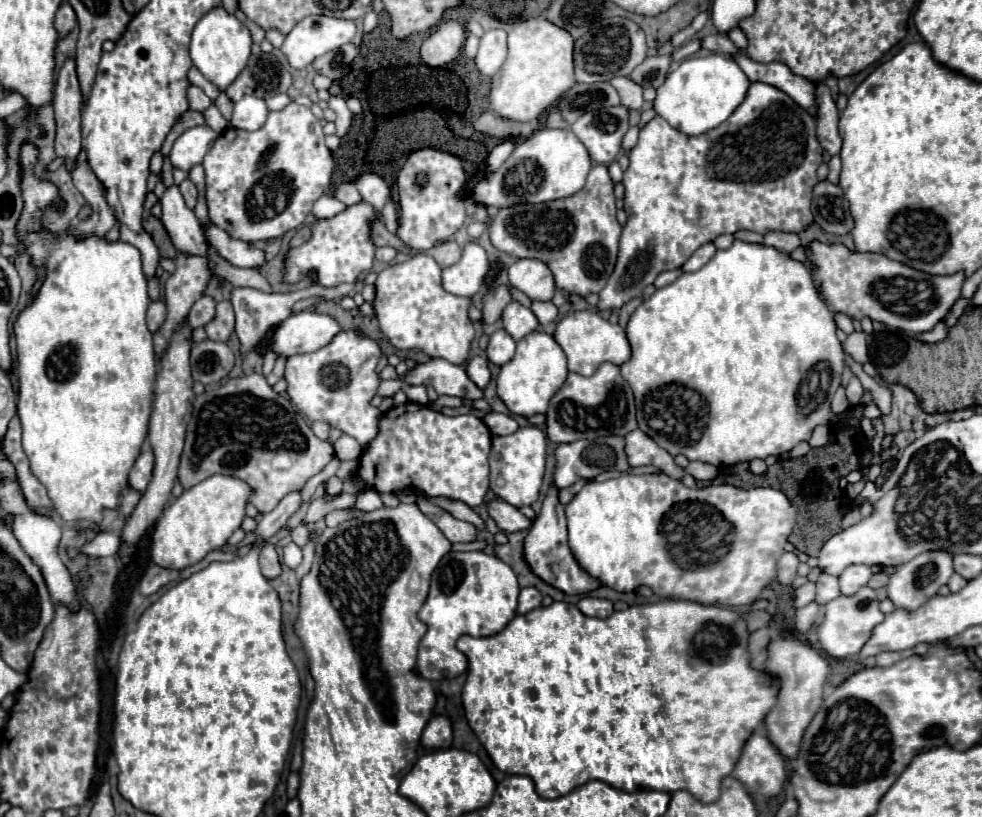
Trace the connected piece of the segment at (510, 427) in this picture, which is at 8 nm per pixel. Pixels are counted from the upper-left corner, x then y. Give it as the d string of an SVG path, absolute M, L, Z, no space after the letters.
M487 413L483 421L494 435L512 435L518 431L518 423L504 413Z

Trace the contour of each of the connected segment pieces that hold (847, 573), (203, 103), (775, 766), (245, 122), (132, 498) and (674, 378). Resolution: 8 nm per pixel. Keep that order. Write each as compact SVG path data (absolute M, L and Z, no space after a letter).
M852 565L846 567L840 575L840 591L842 595L854 595L860 587L864 587L872 577L872 569L868 565Z
M194 85L188 87L188 103L190 103L190 109L196 109L196 111L200 111L200 113L202 113L206 107L212 105L210 99L204 95L204 91L198 89L198 87L194 87Z
M756 731L744 745L732 777L742 781L750 793L776 797L786 781L784 757L766 735Z
M246 95L238 103L234 103L234 115L232 115L230 123L236 129L256 131L266 123L266 117L268 117L268 107L266 107L264 99L256 99L254 95Z
M130 489L130 491L124 493L124 497L122 497L122 507L120 507L120 517L122 517L122 519L126 519L128 513L134 511L134 507L136 507L138 501L140 501L140 497L142 497L142 493L140 493L140 491L134 491L134 489Z
M736 239L730 249L716 251L716 255L702 269L694 273L682 273L668 287L656 289L656 293L632 313L626 325L626 335L632 347L632 357L624 365L620 365L620 371L636 397L638 427L670 455L682 453L690 461L704 461L716 467L732 465L738 461L766 459L768 455L778 457L780 453L796 447L800 441L808 441L816 425L832 425L836 421L836 415L830 411L830 403L836 389L840 387L840 375L844 371L844 351L836 337L832 311L820 299L806 265L794 261L788 253L778 251L776 247L768 247L762 243L744 243Z

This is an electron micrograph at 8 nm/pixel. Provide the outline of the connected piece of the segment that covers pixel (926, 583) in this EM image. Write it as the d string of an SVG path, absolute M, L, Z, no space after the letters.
M924 551L918 557L914 557L912 561L900 565L896 569L896 573L890 575L890 583L886 587L888 589L888 597L894 601L894 605L898 609L918 609L930 597L934 597L936 591L942 585L946 585L946 581L950 579L952 573L954 573L952 553L948 553L948 551Z

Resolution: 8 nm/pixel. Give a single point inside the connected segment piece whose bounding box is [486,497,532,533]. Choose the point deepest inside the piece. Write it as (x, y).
(508, 518)

